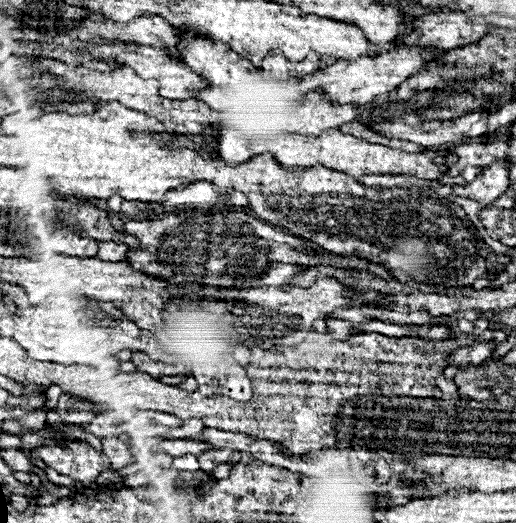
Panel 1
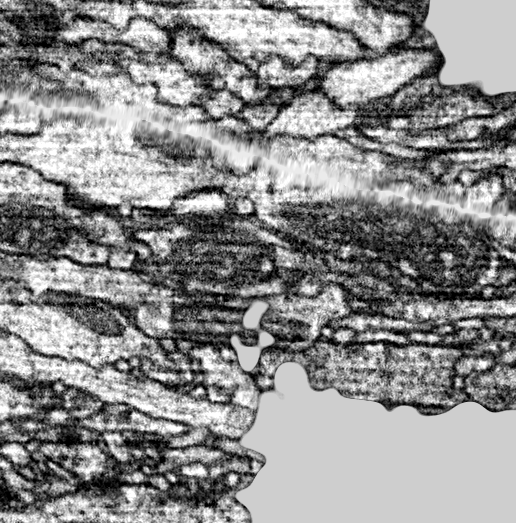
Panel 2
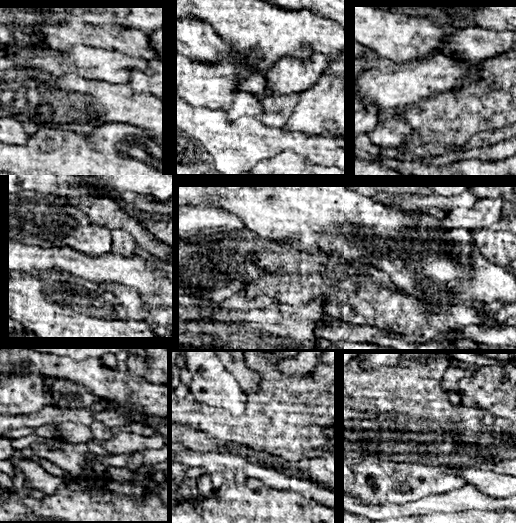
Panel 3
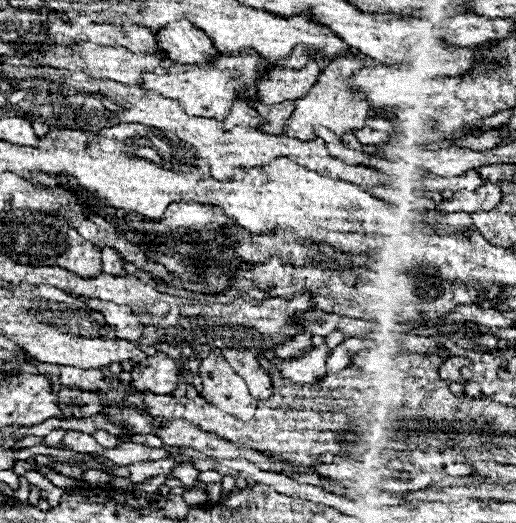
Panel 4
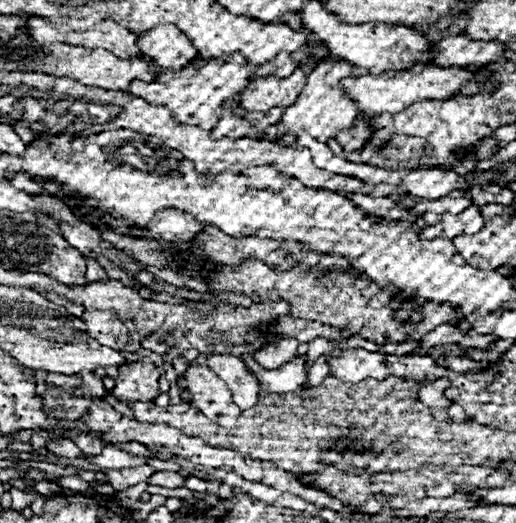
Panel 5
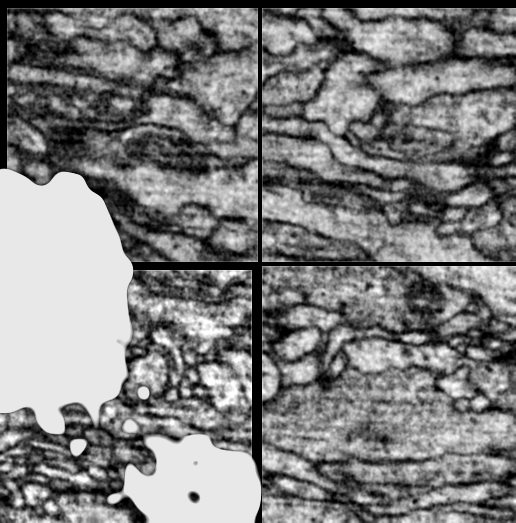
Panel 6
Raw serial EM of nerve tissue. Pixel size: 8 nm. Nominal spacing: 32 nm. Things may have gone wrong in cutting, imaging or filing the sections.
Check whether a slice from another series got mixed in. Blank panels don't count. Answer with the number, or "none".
none

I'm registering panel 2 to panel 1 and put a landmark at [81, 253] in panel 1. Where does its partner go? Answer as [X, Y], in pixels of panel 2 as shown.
[90, 260]

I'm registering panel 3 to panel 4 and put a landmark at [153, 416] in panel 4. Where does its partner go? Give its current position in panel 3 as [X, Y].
[149, 406]

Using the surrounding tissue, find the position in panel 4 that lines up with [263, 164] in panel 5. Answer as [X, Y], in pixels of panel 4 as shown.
[278, 157]

